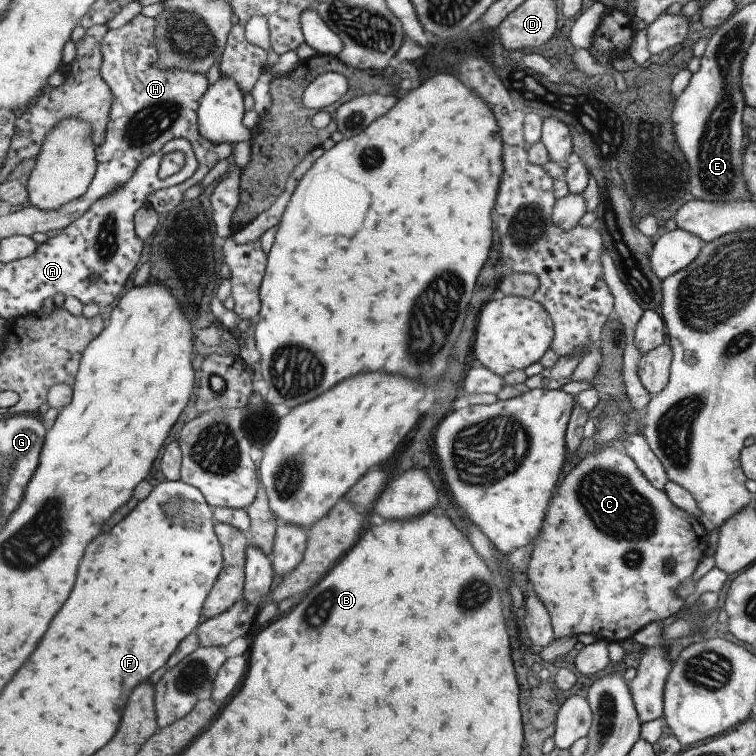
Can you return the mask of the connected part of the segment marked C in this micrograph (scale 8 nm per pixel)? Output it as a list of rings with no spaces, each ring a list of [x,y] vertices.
[[[607,444],[607,446],[597,447],[594,453],[587,455],[583,460],[577,463],[570,471],[569,476],[563,479],[559,486],[557,494],[554,494],[550,502],[550,508],[546,520],[542,526],[542,532],[533,542],[531,560],[528,564],[527,578],[532,584],[532,588],[539,594],[541,600],[545,603],[547,610],[552,618],[554,633],[560,636],[579,636],[579,634],[592,634],[596,639],[607,642],[623,642],[633,638],[642,628],[651,623],[658,623],[661,620],[667,620],[675,616],[679,610],[684,612],[687,602],[678,595],[678,586],[683,581],[691,579],[691,574],[695,566],[700,564],[699,560],[703,558],[703,550],[699,548],[699,538],[705,538],[704,526],[697,522],[697,518],[675,506],[667,492],[656,487],[650,478],[641,470],[635,459],[625,451],[620,444]]]

